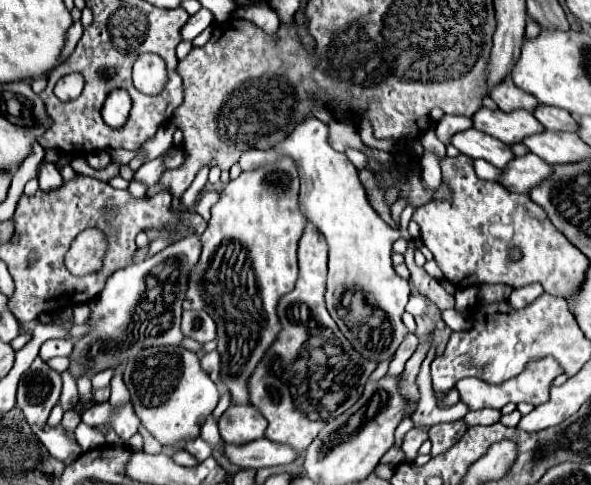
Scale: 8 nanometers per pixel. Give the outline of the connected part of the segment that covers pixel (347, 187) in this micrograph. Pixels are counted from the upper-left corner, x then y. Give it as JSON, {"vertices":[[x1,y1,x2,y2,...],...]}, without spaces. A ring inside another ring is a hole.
{"vertices":[[308,116,308,118,304,118,292,132,290,132,290,136,286,136,282,142,278,142,274,148,268,148,268,150,248,150,248,152,244,152,242,156,240,156,240,160,238,160,238,164,242,166,242,170,256,170,258,166,266,166,266,164,270,164,270,162,274,162,274,154,290,154,290,158,296,162,296,168,298,168,298,174,300,174,300,208,302,208,302,212,306,214,306,218,310,220,310,222,314,222,314,226,324,234,324,238,326,238,326,242,328,242,328,246,330,246,330,260,328,260,328,290,326,290,326,304,328,304,328,312,330,312,330,316,336,320,336,324,338,324,338,328,340,328,340,332,350,340,350,344,354,346,354,350,360,354,360,356,364,356,364,358,374,358,376,362,382,362,382,360,386,360,386,358,390,358,394,352,396,352,396,348,400,346,400,342,404,340,404,336,408,334,408,330,406,330,406,326,404,326,404,322,402,322,402,314,404,314,404,306,406,306,406,302,408,302,408,296,410,296,410,282,408,280,404,280,404,278,400,278,396,272,394,272,394,268,392,268,392,260,390,260,390,256,392,256,392,244,398,240,398,238,403,237,407,241,413,240,411,235,408,232,408,226,406,228,402,228,402,222,400,222,401,229,394,230,394,228,390,228,374,210,372,210,372,206,368,204,368,200,366,200,366,192,364,192,364,188,362,188,362,184,360,184,360,180,358,180,358,170,354,168,354,164,350,164,350,160,346,158,346,154,340,154,340,152,336,152,332,146,330,146,330,142,328,142,328,124,324,124,324,122,320,122,318,118,314,118,314,116],[356,290,360,290,362,292,362,296,364,296,364,302,372,308,372,312,368,314,370,318,368,318,368,322,364,322,362,326,360,324,356,324,356,326,350,326,346,320,342,320,342,316,338,314,338,308,340,308,340,300,338,300,338,294,344,294,344,292,356,292]]}

